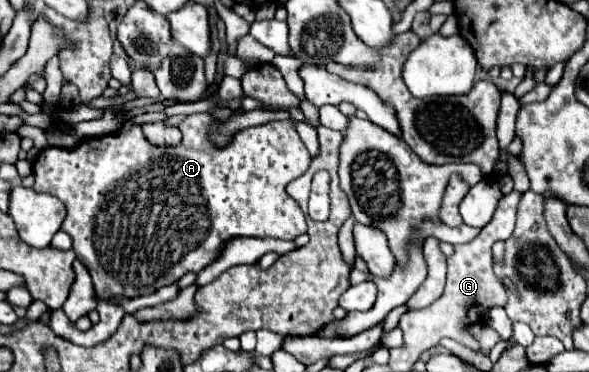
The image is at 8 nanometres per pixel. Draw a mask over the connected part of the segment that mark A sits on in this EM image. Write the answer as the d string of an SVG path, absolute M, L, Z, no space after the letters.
M207 112L185 118L179 124L179 130L183 134L183 142L175 148L151 146L145 140L141 128L133 126L123 134L107 134L101 138L83 140L75 150L41 150L39 160L33 164L33 190L57 196L65 204L67 216L61 230L71 236L77 258L85 264L91 278L95 280L97 310L101 316L97 324L83 332L77 330L63 310L51 310L49 326L55 336L85 348L97 346L113 336L125 316L121 306L113 306L115 296L145 296L179 280L189 270L199 272L217 258L221 246L233 236L293 240L295 236L307 232L305 216L299 204L285 192L287 184L303 176L311 162L311 154L307 152L291 120L245 128L237 132L225 148L215 148L215 144L209 140L211 114Z

